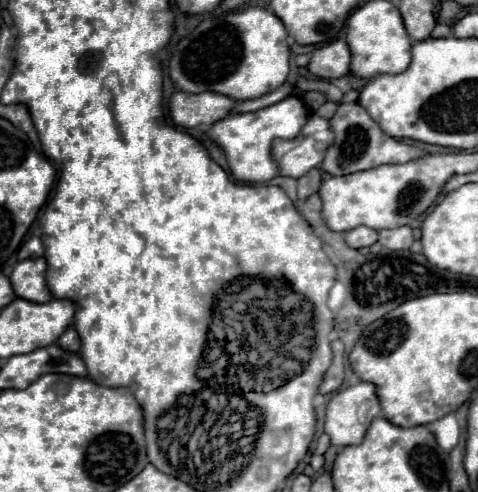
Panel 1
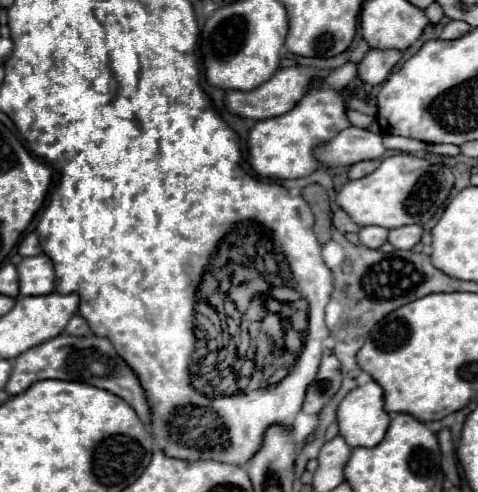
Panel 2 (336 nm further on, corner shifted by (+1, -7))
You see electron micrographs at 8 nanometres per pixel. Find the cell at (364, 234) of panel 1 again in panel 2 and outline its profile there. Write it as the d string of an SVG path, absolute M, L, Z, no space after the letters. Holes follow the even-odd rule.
M361 227L359 231L361 245L369 249L379 249L387 241L387 229L383 227Z

